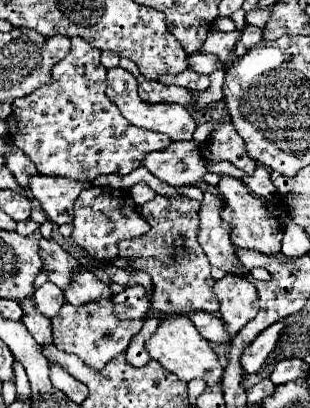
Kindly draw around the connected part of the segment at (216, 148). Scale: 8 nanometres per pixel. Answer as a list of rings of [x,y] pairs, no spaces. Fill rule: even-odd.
[[[220,125],[212,137],[210,137],[210,153],[212,153],[212,161],[230,161],[234,163],[238,169],[242,169],[246,175],[252,175],[256,169],[256,163],[248,157],[246,149],[244,149],[244,141],[242,137],[236,133],[234,125]]]

